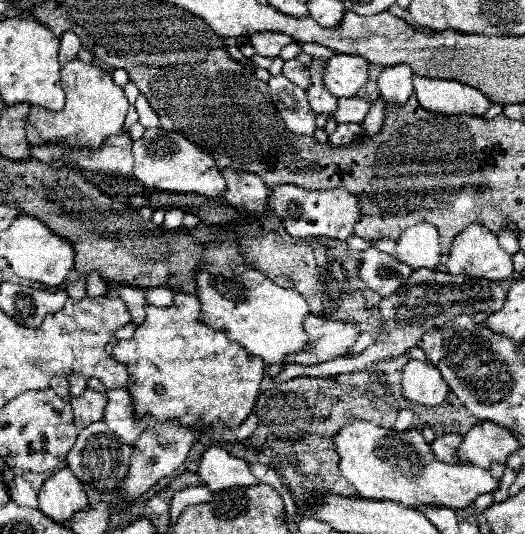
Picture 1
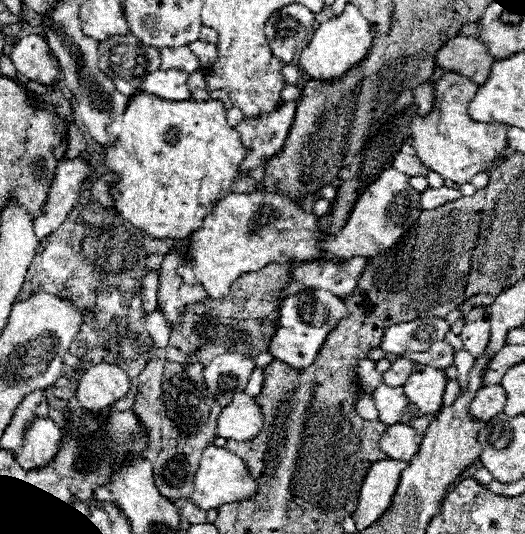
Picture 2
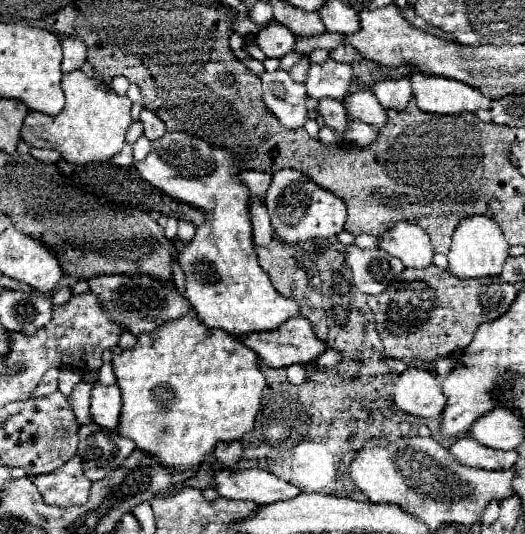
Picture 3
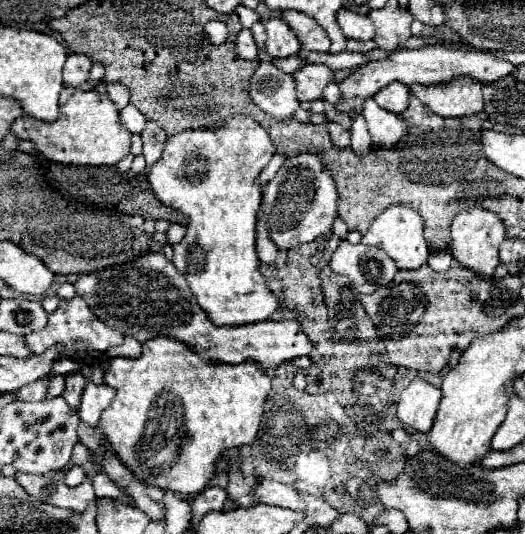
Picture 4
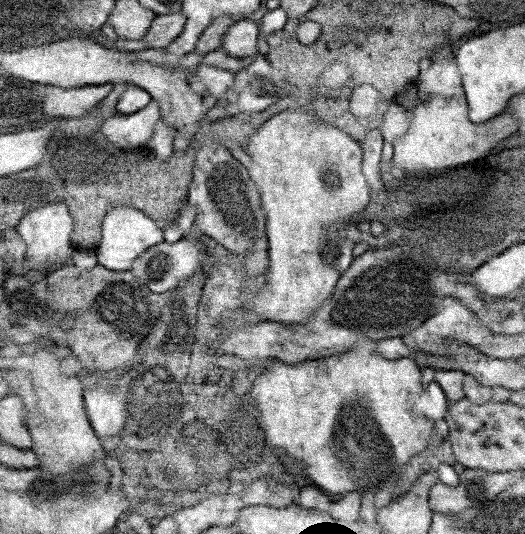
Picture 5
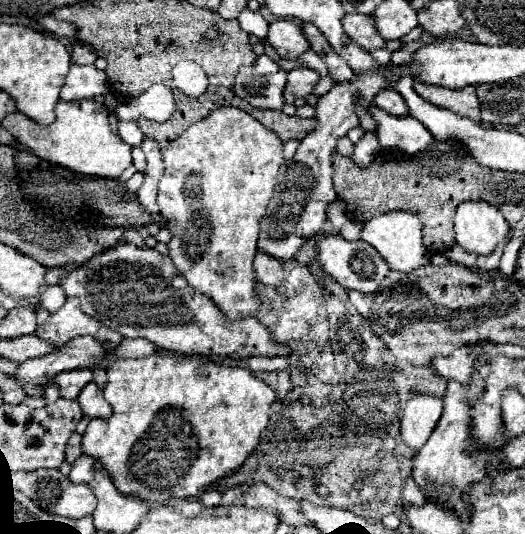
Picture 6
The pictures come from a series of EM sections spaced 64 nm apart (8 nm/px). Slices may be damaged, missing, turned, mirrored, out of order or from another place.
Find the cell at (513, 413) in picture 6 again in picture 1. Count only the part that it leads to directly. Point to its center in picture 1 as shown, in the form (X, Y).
(486, 445)

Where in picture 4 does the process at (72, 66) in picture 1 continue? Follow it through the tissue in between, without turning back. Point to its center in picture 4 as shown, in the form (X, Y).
(89, 132)

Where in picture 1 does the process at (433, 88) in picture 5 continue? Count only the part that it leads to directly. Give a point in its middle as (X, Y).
(71, 44)

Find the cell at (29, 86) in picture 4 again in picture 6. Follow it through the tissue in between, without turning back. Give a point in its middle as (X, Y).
(31, 67)

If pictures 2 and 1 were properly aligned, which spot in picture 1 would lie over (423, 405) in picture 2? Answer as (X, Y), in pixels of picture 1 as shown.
(352, 75)

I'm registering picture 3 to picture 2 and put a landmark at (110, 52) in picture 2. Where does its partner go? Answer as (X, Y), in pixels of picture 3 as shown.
(97, 472)

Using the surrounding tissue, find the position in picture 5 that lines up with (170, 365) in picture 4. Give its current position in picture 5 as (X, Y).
(354, 365)

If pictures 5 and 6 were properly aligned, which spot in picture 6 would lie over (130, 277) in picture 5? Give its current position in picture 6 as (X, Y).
(394, 277)

